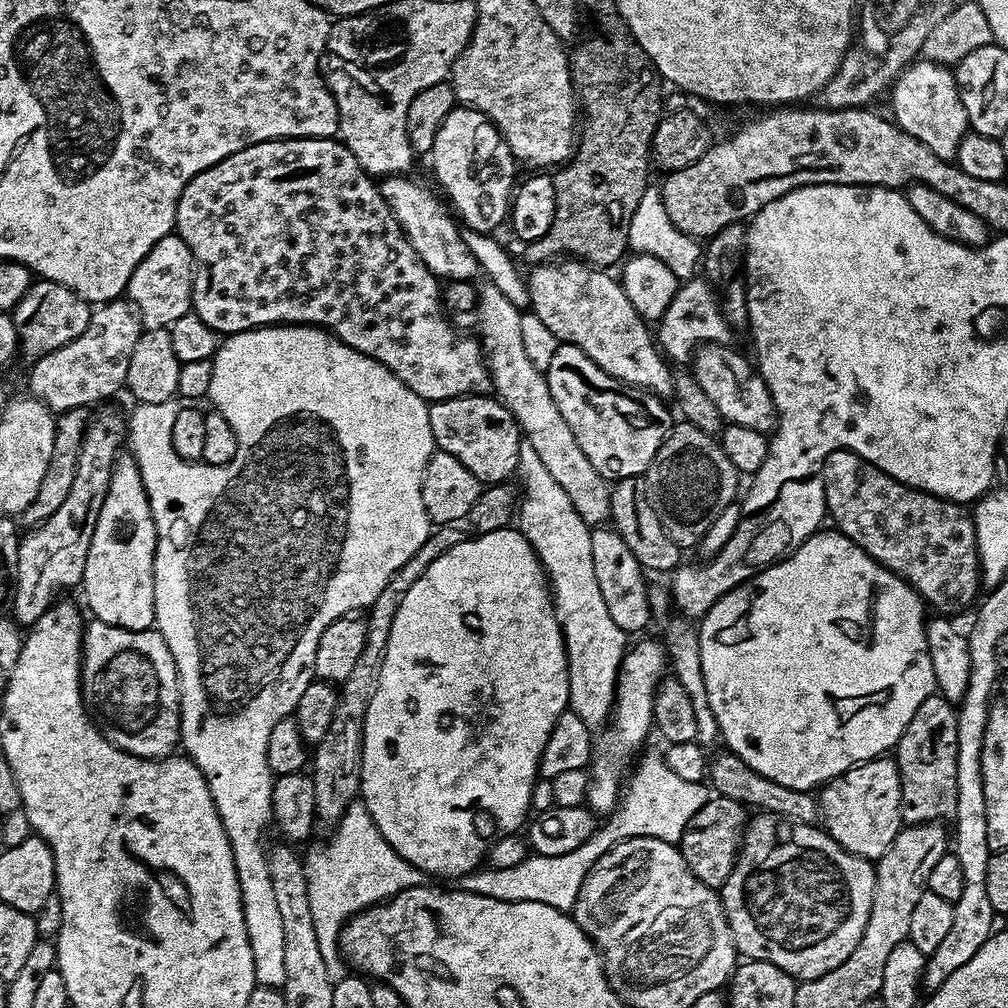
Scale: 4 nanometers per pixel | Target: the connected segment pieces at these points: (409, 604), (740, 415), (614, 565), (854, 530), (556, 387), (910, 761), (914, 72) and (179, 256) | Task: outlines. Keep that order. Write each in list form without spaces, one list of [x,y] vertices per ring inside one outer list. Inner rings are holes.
[[[515,527],[499,528],[490,534],[473,535],[471,538],[466,538],[462,542],[458,542],[458,546],[450,546],[450,550],[446,550],[442,554],[442,558],[434,558],[434,562],[430,562],[426,574],[422,574],[422,578],[418,578],[418,582],[414,582],[414,586],[410,586],[410,590],[404,592],[402,606],[398,606],[398,614],[394,614],[394,626],[390,626],[390,642],[386,646],[386,654],[380,667],[380,677],[376,683],[374,698],[370,698],[370,706],[366,710],[364,753],[360,759],[360,796],[366,810],[370,810],[370,818],[374,818],[382,838],[386,838],[386,842],[390,842],[390,846],[394,846],[394,850],[398,850],[398,854],[402,854],[402,858],[406,858],[406,862],[413,864],[421,874],[428,875],[429,872],[432,876],[459,878],[468,872],[477,871],[485,863],[488,851],[492,849],[494,842],[498,842],[503,836],[519,833],[525,827],[526,821],[529,819],[528,812],[530,813],[532,808],[532,792],[540,776],[542,752],[546,750],[546,740],[550,738],[550,730],[554,730],[554,722],[558,722],[558,718],[564,712],[569,711],[569,694],[568,651],[564,649],[564,634],[556,617],[556,607],[552,605],[552,589],[544,574],[544,567],[540,564],[540,559],[536,556],[536,551],[530,546],[528,539]]]
[[[713,344],[705,347],[695,357],[694,375],[698,386],[706,390],[706,395],[713,400],[714,406],[718,406],[727,423],[750,426],[765,434],[771,433],[778,424],[774,398],[766,382],[760,377],[759,371],[750,363],[749,357],[747,360],[746,357],[739,356],[730,349],[731,347],[722,344]]]
[[[596,526],[592,528],[592,537],[590,538],[590,551],[594,558],[594,575],[598,577],[598,587],[602,590],[602,599],[606,602],[606,610],[610,610],[610,618],[614,618],[615,624],[629,634],[640,632],[648,623],[654,620],[652,608],[648,605],[649,581],[644,581],[646,577],[645,569],[640,567],[638,558],[634,558],[634,550],[626,546],[626,538],[618,534],[615,527]]]
[[[844,448],[826,457],[822,475],[824,507],[839,531],[849,536],[858,546],[862,546],[862,550],[866,550],[866,554],[870,554],[878,563],[907,580],[931,607],[933,604],[944,611],[941,613],[952,614],[948,612],[960,612],[963,608],[973,607],[977,599],[976,591],[981,591],[982,588],[980,554],[976,545],[972,512],[965,505],[906,486],[893,476],[878,470],[878,466],[874,466],[869,460],[863,460],[858,454]]]
[[[561,343],[557,347],[546,375],[550,394],[554,398],[554,406],[558,406],[558,414],[566,418],[566,426],[574,430],[574,438],[578,438],[578,446],[582,446],[582,454],[590,458],[590,466],[594,466],[594,470],[598,470],[598,474],[602,474],[609,482],[631,476],[644,476],[658,454],[662,442],[674,427],[674,419],[672,420],[667,406],[664,405],[667,403],[650,392],[633,390],[621,384],[573,344]]]
[[[933,694],[914,710],[914,718],[894,749],[900,767],[900,819],[905,825],[944,822],[956,815],[958,802],[957,709],[945,696]]]
[[[926,59],[904,69],[891,89],[892,108],[896,111],[895,123],[906,134],[918,138],[922,146],[934,150],[938,158],[955,161],[969,135],[970,125],[966,106],[962,106],[960,85],[947,67],[932,64]]]
[[[167,236],[152,247],[150,254],[146,254],[146,258],[134,270],[126,293],[131,307],[140,318],[141,329],[163,332],[178,322],[178,318],[192,312],[193,275],[194,261],[180,236]]]

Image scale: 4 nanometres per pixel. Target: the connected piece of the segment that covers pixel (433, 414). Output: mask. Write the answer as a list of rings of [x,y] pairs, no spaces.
[[[489,395],[460,396],[438,400],[429,407],[432,443],[446,454],[454,454],[484,486],[500,486],[517,475],[520,467],[522,433],[512,411]]]

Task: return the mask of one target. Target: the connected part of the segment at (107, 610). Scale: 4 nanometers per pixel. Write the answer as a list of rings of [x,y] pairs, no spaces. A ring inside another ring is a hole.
[[[121,455],[116,461],[110,490],[106,490],[106,502],[98,510],[98,522],[94,526],[94,538],[90,538],[90,550],[84,567],[84,600],[95,619],[103,624],[126,630],[146,630],[156,622],[154,614],[154,558],[156,557],[156,527],[150,502],[146,498],[146,486],[142,486],[142,474],[131,455]]]

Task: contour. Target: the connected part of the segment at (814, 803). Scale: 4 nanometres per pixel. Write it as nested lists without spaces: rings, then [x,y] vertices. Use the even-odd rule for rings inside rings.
[[[720,750],[716,757],[715,755],[711,757],[707,779],[719,795],[734,798],[734,802],[745,805],[749,809],[773,812],[799,824],[816,824],[821,819],[820,805],[817,797],[811,791],[803,792],[794,790],[790,786],[782,786],[778,782],[758,774],[758,770],[750,770],[750,766],[746,766],[746,762],[742,762],[742,758],[738,758],[727,750]]]

